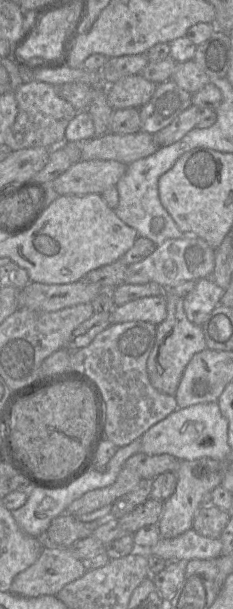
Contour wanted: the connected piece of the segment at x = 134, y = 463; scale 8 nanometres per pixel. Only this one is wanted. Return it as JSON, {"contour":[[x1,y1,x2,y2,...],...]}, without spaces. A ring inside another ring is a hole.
{"contour":[[138,452,126,460,125,466,135,471,144,481,152,481,166,471,176,471,179,462,169,454,149,455]]}

